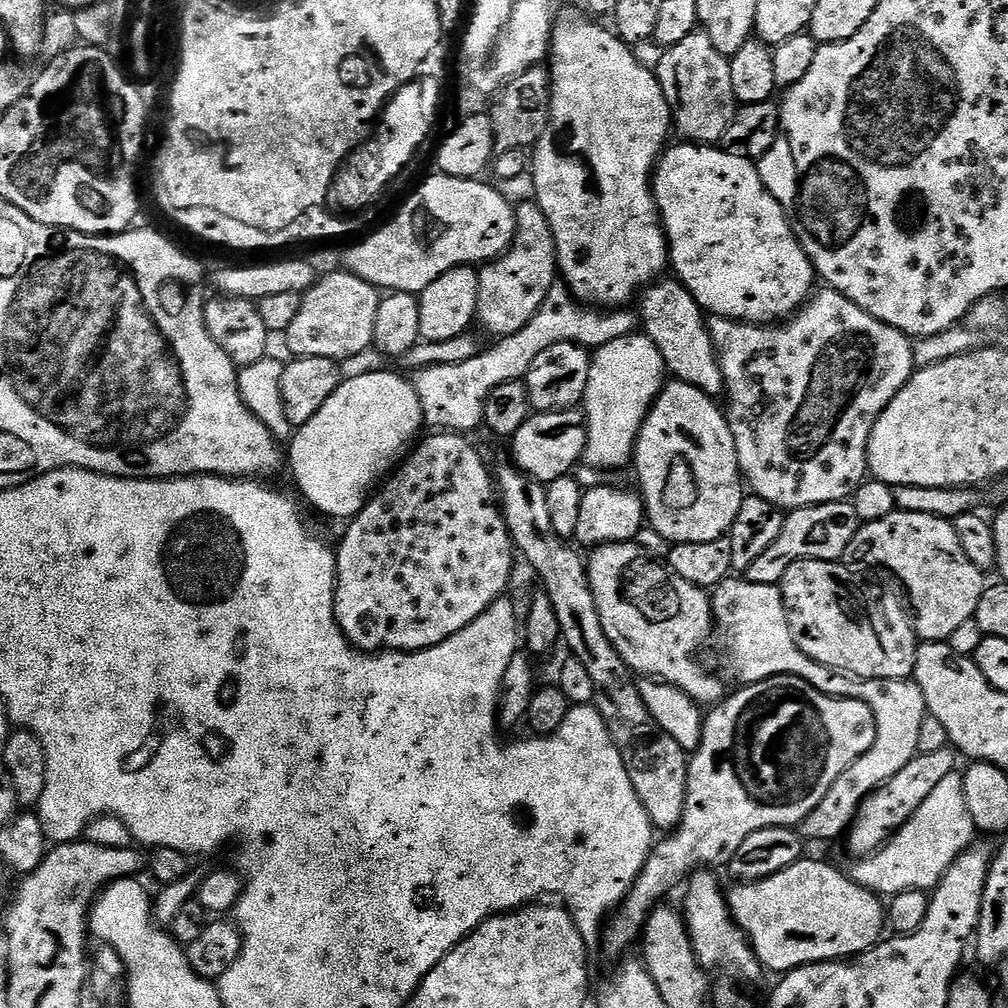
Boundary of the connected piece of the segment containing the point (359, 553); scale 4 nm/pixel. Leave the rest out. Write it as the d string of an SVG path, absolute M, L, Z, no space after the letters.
M443 430L437 431L435 434L428 434L423 437L424 444L417 443L415 447L407 453L406 459L399 465L398 470L393 471L391 475L383 481L382 487L369 499L368 503L364 505L363 510L358 515L352 517L347 521L346 527L348 528L344 532L344 537L340 540L340 548L335 549L336 553L336 597L334 598L334 614L336 615L336 621L341 630L344 631L344 636L352 643L352 647L357 652L367 652L369 654L375 654L377 652L421 652L427 648L433 648L438 646L442 642L446 642L446 638L450 638L454 634L458 634L458 630L462 630L466 626L470 626L474 621L478 619L482 614L486 614L486 610L490 610L490 606L501 603L502 597L508 591L508 583L512 577L513 571L518 563L517 557L514 555L514 545L512 543L512 535L508 533L508 527L504 521L504 513L501 505L498 503L498 492L494 487L494 476L488 468L484 465L484 460L480 457L480 452L471 444L469 437L464 434L457 434L455 432L445 432Z

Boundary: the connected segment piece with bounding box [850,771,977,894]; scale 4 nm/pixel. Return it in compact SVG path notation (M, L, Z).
M959 771L952 772L938 786L934 794L918 806L916 813L892 835L892 839L873 856L855 861L850 871L851 879L869 888L877 894L883 893L884 884L896 892L905 892L911 888L921 890L935 889L936 884L950 870L952 863L968 849L977 835L970 810L966 810L964 777Z

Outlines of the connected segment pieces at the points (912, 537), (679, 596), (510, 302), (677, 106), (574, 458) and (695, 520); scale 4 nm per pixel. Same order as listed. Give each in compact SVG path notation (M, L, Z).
M897 510L886 518L878 518L878 522L861 523L850 546L846 546L842 563L848 570L873 568L874 571L881 572L886 579L896 580L897 586L900 587L899 595L910 613L912 628L924 642L946 642L950 634L954 634L954 630L962 626L962 622L973 619L986 587L985 573L978 566L974 566L970 558L966 558L966 550L962 550L962 542L958 542L955 523L930 514Z
M602 544L591 549L587 557L588 581L598 606L598 618L602 618L602 630L606 630L606 638L610 638L614 650L633 673L673 684L701 706L715 706L724 699L726 689L696 657L708 635L714 632L709 593L686 582L661 561L660 565L651 560L638 545Z
M527 200L515 205L515 210L516 229L511 246L503 256L489 260L479 269L476 320L492 338L518 334L518 330L540 312L546 294L550 294L552 285L558 280L554 230L550 230L542 206L535 200Z
M703 30L691 32L678 46L670 46L659 53L660 61L654 64L656 77L666 94L672 112L672 128L681 141L705 146L719 145L726 134L726 126L734 118L738 101L734 82L730 82L731 59L714 50L710 34Z
M579 407L567 408L564 412L536 412L528 417L522 430L510 437L510 444L511 463L546 486L554 478L569 475L573 471L572 467L583 461L584 449L587 446L584 413Z
M673 379L665 383L660 397L654 402L650 414L644 420L636 439L634 467L640 483L639 495L644 502L647 523L672 544L686 542L714 542L732 527L734 518L746 495L746 484L740 474L738 450L734 446L734 434L728 425L723 407L716 405L713 397L686 382Z

